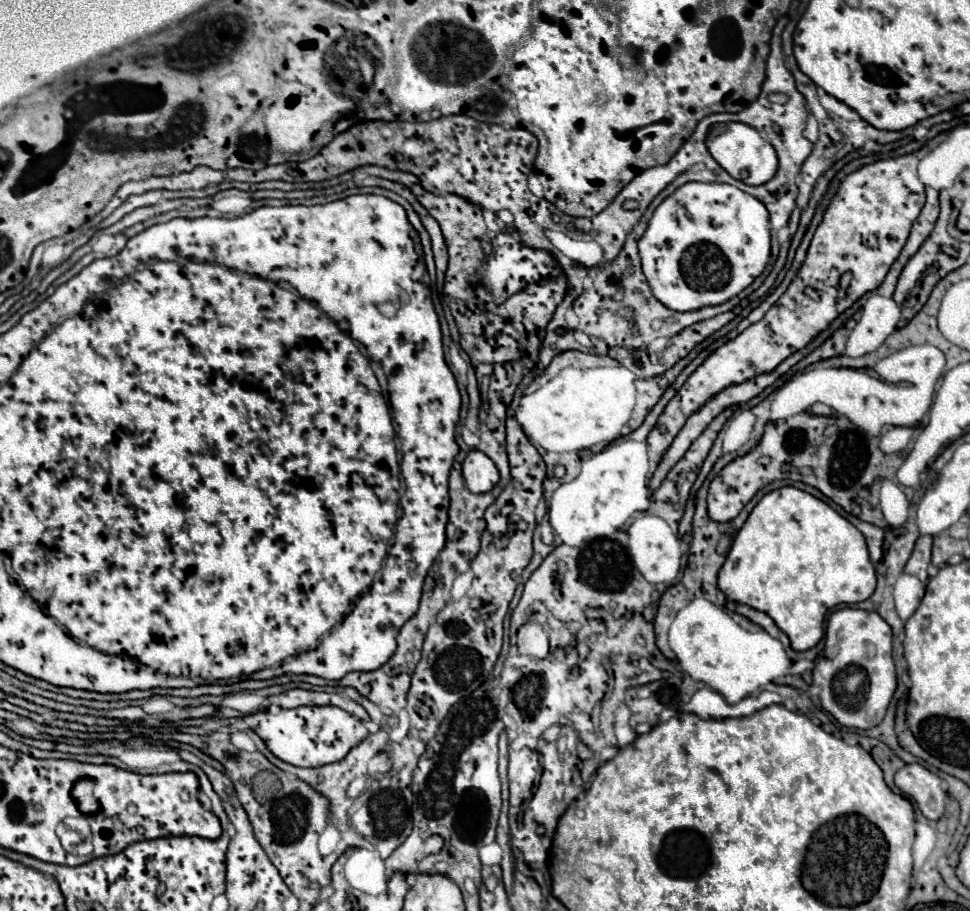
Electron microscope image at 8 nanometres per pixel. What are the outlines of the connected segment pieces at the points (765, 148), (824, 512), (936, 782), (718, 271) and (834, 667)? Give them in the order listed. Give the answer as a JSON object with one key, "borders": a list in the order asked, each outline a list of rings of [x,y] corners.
{"borders":[[[[718,123],[710,127],[706,147],[722,169],[726,169],[734,179],[744,181],[748,185],[762,185],[770,181],[778,169],[774,147],[768,141],[764,141],[754,127],[744,123]]],[[[782,487],[764,495],[752,509],[742,529],[734,535],[726,563],[718,573],[718,589],[728,601],[744,603],[774,619],[788,635],[794,651],[812,649],[824,635],[824,617],[836,605],[852,605],[866,601],[876,589],[876,571],[868,559],[864,535],[856,531],[830,505],[796,487]]],[[[920,763],[904,765],[896,777],[896,787],[910,799],[914,799],[928,819],[940,819],[944,813],[944,801],[946,801],[946,787],[938,775],[928,771]]],[[[686,183],[666,197],[654,211],[644,237],[638,241],[642,271],[654,297],[674,311],[696,311],[706,305],[720,305],[746,289],[770,259],[768,211],[752,195],[724,183]]],[[[844,607],[830,615],[824,653],[816,659],[814,685],[820,687],[822,707],[844,727],[872,729],[882,719],[896,691],[892,659],[892,629],[874,611]]]]}

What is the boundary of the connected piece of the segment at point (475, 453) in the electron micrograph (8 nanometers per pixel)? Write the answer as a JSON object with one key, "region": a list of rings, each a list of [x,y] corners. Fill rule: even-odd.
{"region":[[[472,449],[466,455],[466,459],[462,463],[462,475],[472,493],[490,491],[500,479],[498,467],[492,463],[492,459],[488,459],[488,455],[484,455],[478,449]]]}

